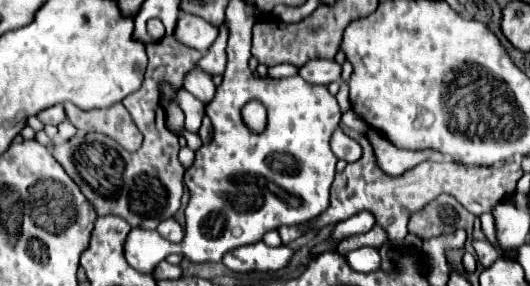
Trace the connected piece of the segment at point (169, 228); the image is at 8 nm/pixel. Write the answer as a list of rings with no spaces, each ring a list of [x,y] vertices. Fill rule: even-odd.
[[[164,219],[160,225],[158,225],[158,233],[168,239],[170,243],[180,243],[182,241],[182,227],[176,219]]]

